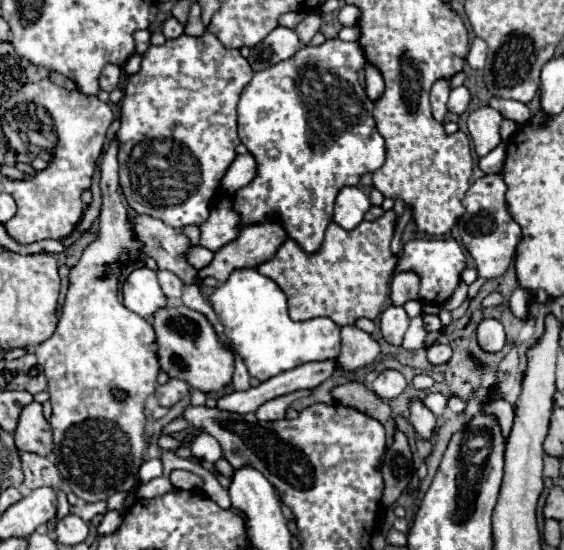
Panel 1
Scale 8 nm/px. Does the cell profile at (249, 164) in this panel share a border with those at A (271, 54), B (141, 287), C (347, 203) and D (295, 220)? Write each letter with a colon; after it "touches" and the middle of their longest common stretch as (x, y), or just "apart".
A: apart
B: apart
C: apart
D: touches (252, 178)

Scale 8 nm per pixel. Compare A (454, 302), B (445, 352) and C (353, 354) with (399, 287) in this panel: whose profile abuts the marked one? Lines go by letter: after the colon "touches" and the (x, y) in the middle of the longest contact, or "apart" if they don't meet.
A: apart
B: apart
C: apart

